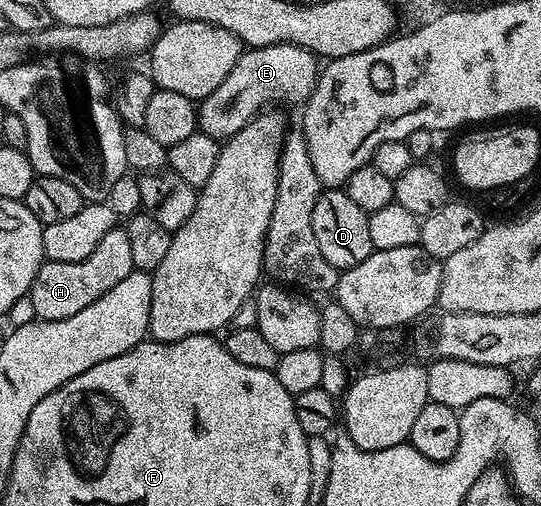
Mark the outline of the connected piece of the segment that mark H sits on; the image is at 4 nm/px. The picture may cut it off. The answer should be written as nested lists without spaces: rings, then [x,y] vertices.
[[[117,226],[101,238],[101,243],[89,258],[81,258],[81,262],[53,262],[47,260],[37,270],[35,281],[29,295],[38,319],[60,320],[73,318],[80,310],[85,310],[92,302],[97,302],[101,294],[109,294],[117,282],[129,278],[131,272],[136,271],[133,266],[133,242],[129,242],[126,227]]]

